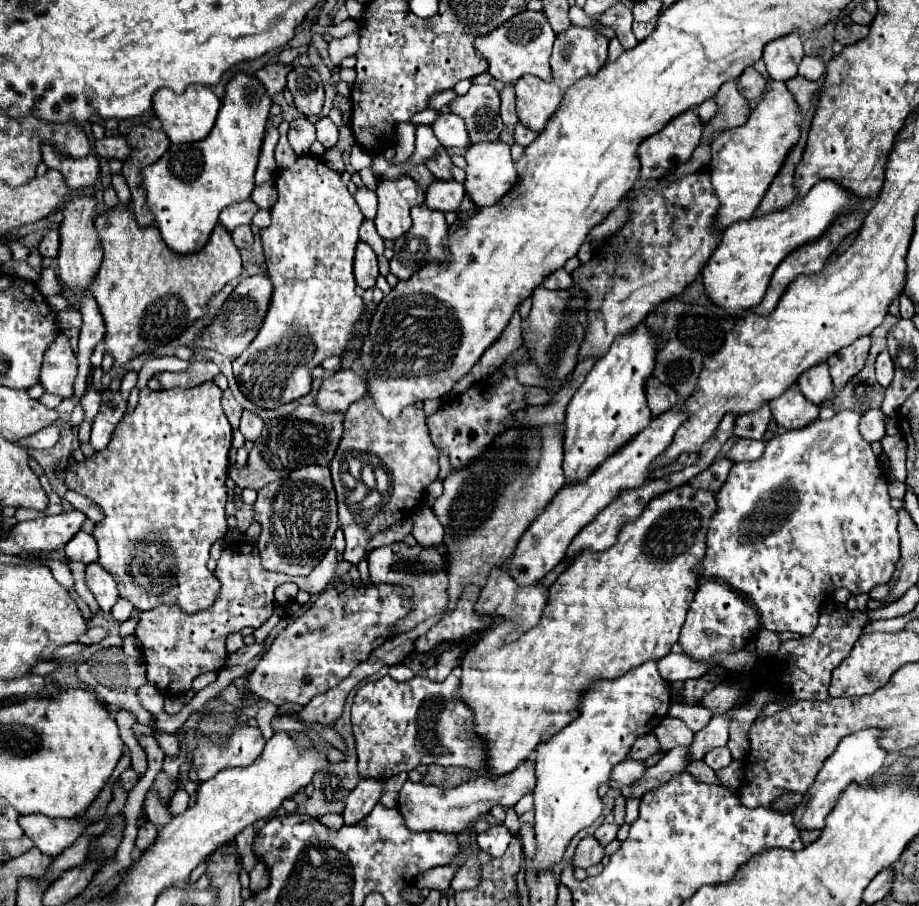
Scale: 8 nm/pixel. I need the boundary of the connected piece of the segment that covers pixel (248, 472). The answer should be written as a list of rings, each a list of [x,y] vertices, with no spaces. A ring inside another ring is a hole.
[[[300,405],[290,415],[268,421],[262,429],[262,435],[254,441],[254,447],[248,453],[248,463],[244,467],[238,467],[234,463],[230,467],[230,479],[242,489],[248,487],[258,491],[274,479],[288,477],[290,471],[304,465],[328,465],[336,453],[336,445],[340,443],[342,419],[342,413],[320,413],[320,409],[316,409],[314,405]]]

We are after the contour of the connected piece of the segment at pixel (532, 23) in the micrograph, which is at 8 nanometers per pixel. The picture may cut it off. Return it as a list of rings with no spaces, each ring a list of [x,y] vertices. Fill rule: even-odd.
[[[522,11],[520,15],[514,15],[506,23],[502,23],[496,31],[488,35],[480,35],[474,41],[474,47],[484,55],[488,61],[488,71],[494,79],[500,79],[504,83],[516,83],[522,75],[534,75],[544,81],[552,77],[550,69],[550,53],[556,33],[548,25],[548,19],[540,11]]]

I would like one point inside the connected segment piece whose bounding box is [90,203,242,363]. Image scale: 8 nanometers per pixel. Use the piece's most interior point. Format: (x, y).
(148, 294)

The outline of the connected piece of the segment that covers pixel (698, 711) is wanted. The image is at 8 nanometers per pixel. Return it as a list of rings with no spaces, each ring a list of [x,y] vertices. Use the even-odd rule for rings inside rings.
[[[672,701],[670,709],[668,709],[668,717],[682,719],[694,733],[698,733],[700,729],[704,729],[708,725],[708,721],[712,719],[712,713],[708,709],[704,709],[702,705],[686,707],[686,705],[680,705],[678,701]]]

